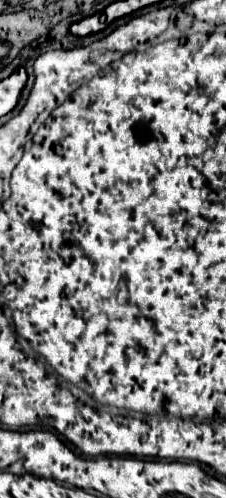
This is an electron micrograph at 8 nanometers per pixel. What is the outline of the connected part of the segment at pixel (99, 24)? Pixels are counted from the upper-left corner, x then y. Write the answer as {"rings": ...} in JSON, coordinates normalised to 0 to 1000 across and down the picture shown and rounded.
{"rings":[[[398,32],[398,36],[372,36],[372,40],[354,40],[354,44],[336,44],[336,48],[319,48],[310,52],[310,64],[327,68],[327,72],[398,72],[398,68],[425,68],[425,64],[451,64],[460,56],[478,56],[487,52],[487,40],[460,32]]]}

